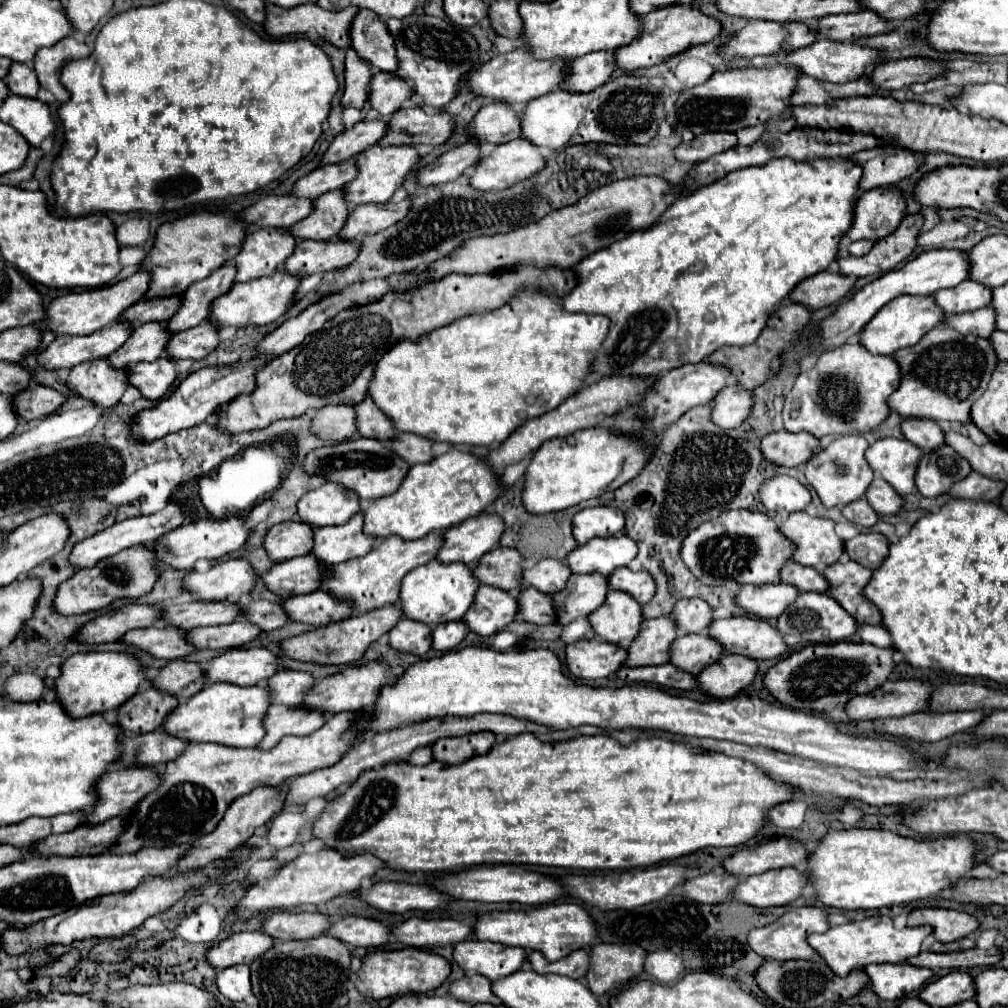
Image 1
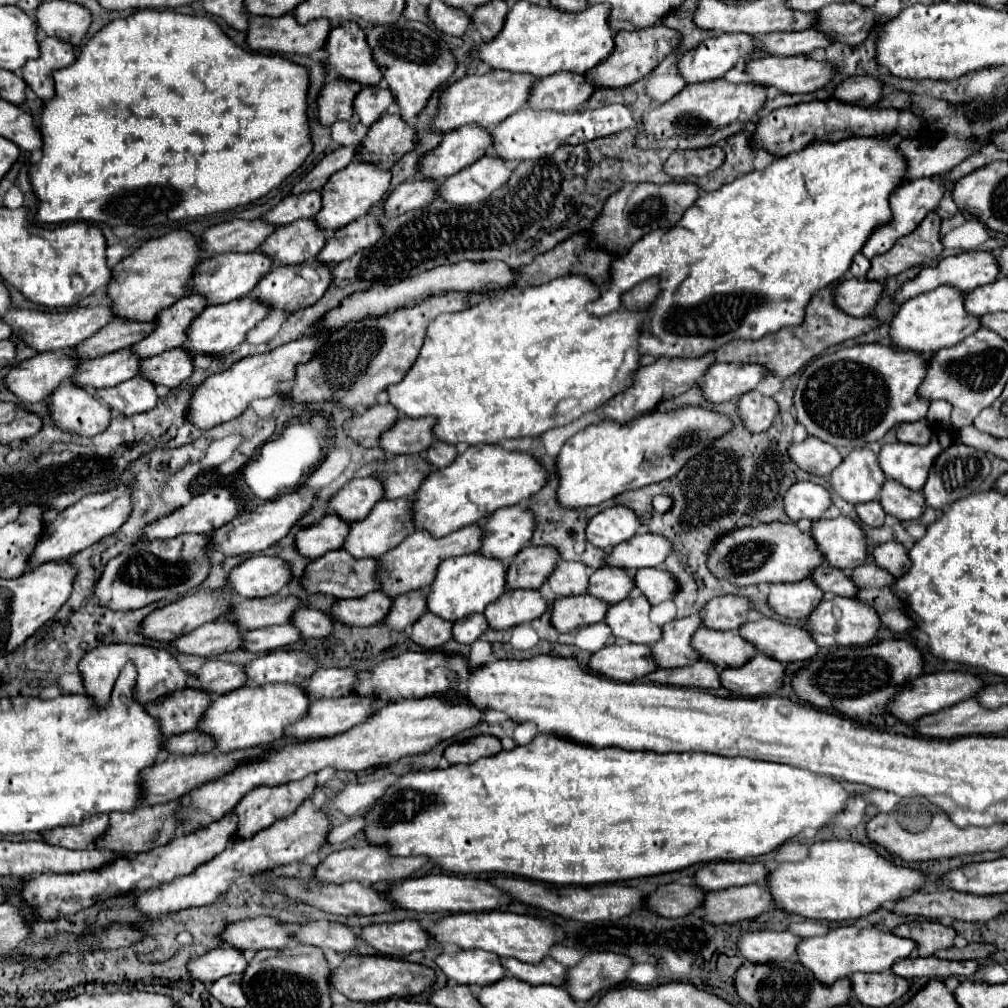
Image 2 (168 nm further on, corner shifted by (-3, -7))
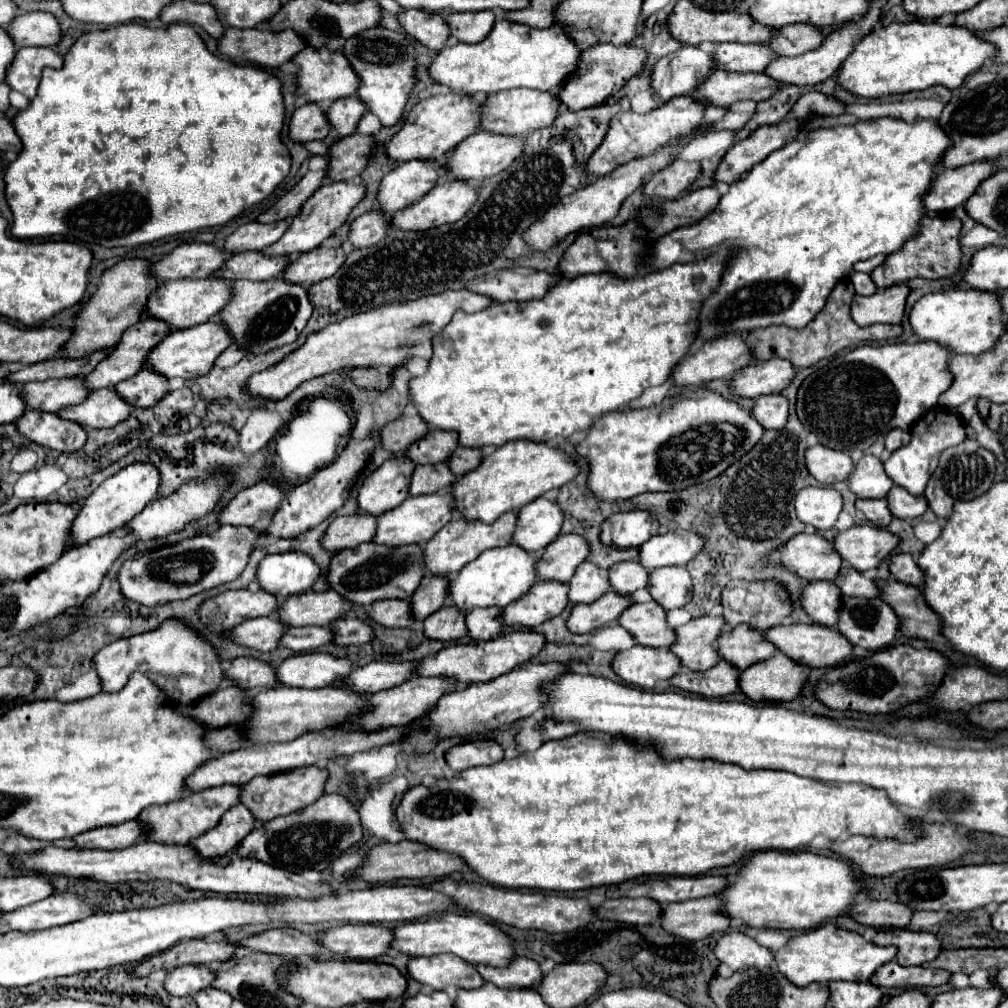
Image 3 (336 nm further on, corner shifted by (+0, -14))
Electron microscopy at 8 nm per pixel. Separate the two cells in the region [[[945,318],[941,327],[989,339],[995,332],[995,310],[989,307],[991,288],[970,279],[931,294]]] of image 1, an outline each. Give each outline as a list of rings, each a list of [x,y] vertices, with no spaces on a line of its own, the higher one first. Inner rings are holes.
[[[967,279],[953,288],[936,291],[931,297],[945,315],[952,315],[989,307],[992,292],[991,288]]]
[[[985,307],[970,312],[945,315],[941,327],[957,330],[960,334],[972,334],[989,339],[995,332],[995,310]]]

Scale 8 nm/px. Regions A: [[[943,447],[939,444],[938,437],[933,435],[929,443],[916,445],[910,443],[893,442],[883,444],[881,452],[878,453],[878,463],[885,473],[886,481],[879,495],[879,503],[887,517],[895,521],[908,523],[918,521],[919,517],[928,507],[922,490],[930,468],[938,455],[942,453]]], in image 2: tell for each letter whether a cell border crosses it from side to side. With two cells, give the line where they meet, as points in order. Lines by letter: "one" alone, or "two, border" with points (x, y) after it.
A: two, border (886, 480), (893, 478), (914, 491), (921, 490)

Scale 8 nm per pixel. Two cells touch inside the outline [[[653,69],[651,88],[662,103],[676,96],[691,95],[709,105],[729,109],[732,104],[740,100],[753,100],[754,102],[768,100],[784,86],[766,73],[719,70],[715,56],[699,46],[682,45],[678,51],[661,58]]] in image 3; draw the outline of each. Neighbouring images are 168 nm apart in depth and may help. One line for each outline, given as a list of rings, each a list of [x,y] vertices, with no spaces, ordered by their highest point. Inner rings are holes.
[[[682,45],[678,51],[661,58],[653,69],[651,88],[664,103],[676,96],[694,93],[696,88],[702,85],[712,73],[716,72],[717,64],[715,56],[699,46]]]
[[[716,69],[691,96],[709,105],[729,109],[740,100],[768,100],[783,86],[766,73],[727,72]]]

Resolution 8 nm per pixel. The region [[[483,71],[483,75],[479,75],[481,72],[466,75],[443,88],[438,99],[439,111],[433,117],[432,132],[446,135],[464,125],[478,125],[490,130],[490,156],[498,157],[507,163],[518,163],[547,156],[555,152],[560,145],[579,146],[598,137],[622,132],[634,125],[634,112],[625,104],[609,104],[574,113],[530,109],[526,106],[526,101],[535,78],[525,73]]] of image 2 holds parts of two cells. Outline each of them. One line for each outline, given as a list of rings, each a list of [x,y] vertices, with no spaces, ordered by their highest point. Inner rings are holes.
[[[483,70],[466,75],[444,87],[439,95],[439,111],[433,117],[432,132],[446,135],[450,131],[475,124],[483,129],[493,130],[499,122],[526,106],[531,86],[535,80],[525,73],[510,73],[502,70]]]
[[[609,104],[600,106],[598,109],[574,113],[539,111],[524,106],[490,130],[492,150],[489,154],[507,163],[536,160],[555,152],[560,145],[579,146],[598,137],[622,132],[624,129],[631,128],[632,125],[634,125],[634,112],[625,104]]]

